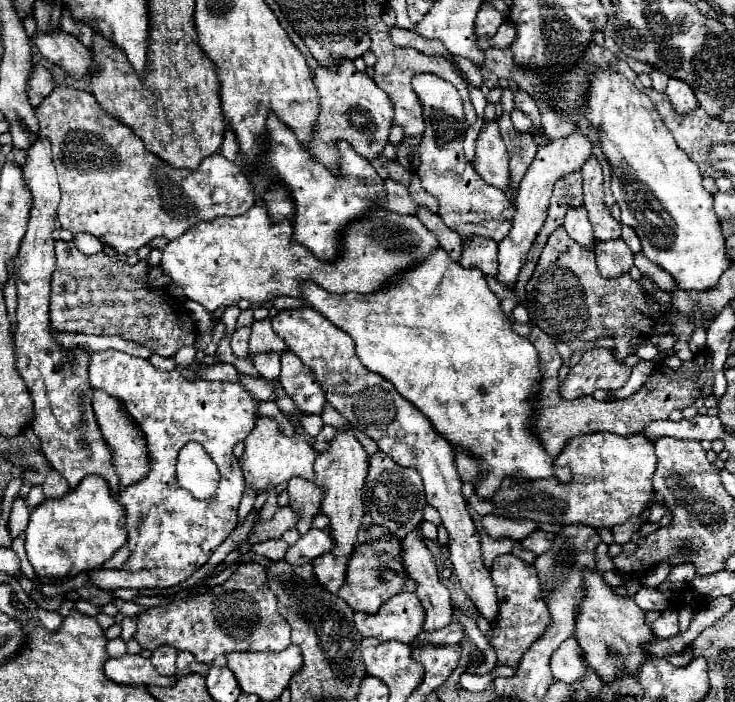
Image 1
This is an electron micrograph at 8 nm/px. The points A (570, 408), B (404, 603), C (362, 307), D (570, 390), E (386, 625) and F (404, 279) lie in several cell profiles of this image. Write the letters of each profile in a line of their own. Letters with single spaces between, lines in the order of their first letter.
A
B E
C F
D

